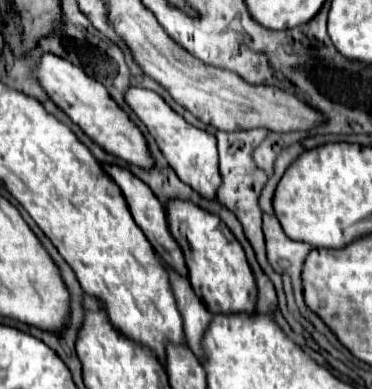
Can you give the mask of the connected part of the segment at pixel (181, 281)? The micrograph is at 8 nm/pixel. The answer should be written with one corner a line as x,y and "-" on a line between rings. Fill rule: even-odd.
166,263
164,267
170,273
170,283
172,283
172,291
176,295
176,303
178,303
178,311
184,319
184,333
186,333
186,341
190,351
204,363
204,349
202,349
202,337
212,321
212,313
204,307
204,303
196,297
192,285
188,283
186,277
180,277
178,273
174,273

